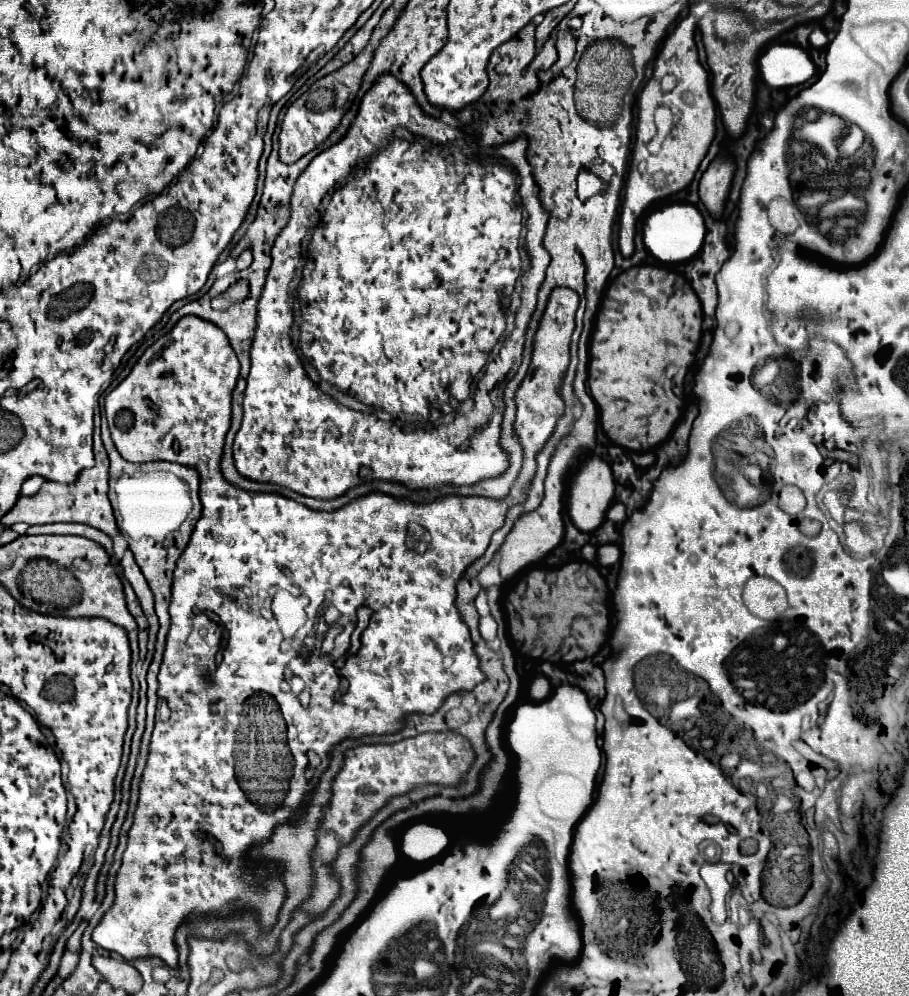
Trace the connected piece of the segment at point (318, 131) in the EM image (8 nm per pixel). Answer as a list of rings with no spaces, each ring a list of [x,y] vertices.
[[[304,97],[296,99],[284,115],[278,139],[280,159],[284,163],[296,163],[328,139],[328,111],[314,113],[306,107]]]

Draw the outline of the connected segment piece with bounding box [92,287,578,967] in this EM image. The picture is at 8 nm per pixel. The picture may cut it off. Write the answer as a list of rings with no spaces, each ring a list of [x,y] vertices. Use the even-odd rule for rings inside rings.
[[[556,287],[556,289],[552,289],[552,293],[550,293],[550,297],[548,297],[546,311],[544,311],[544,315],[542,315],[542,319],[540,319],[540,323],[538,323],[538,329],[536,329],[536,333],[534,333],[532,365],[530,365],[530,369],[528,369],[528,375],[526,375],[526,379],[522,381],[522,385],[518,387],[518,391],[516,391],[516,395],[514,395],[514,401],[516,401],[516,405],[518,405],[518,419],[516,419],[516,423],[514,423],[514,433],[518,435],[518,441],[520,441],[520,445],[522,445],[524,463],[522,463],[520,475],[516,477],[516,481],[514,481],[514,485],[512,485],[510,493],[508,493],[504,499],[488,499],[488,497],[478,497],[478,495],[472,495],[472,497],[462,497],[462,495],[446,495],[446,497],[440,497],[440,499],[436,499],[436,501],[430,501],[430,503],[414,503],[414,501],[408,501],[408,499],[398,499],[398,497],[392,497],[392,495],[386,495],[386,493],[368,493],[368,495],[362,495],[362,497],[356,497],[356,499],[352,499],[348,505],[344,505],[344,507],[340,507],[340,509],[336,509],[336,511],[330,511],[330,513],[326,513],[326,511],[314,511],[314,509],[310,509],[310,507],[306,507],[306,505],[302,505],[302,503],[296,503],[294,499],[290,499],[290,497],[284,497],[284,495],[278,495],[278,493],[242,493],[242,491],[238,491],[238,487],[234,487],[230,481],[226,481],[226,479],[224,479],[224,475],[222,475],[222,471],[220,471],[220,457],[222,457],[222,447],[224,447],[226,433],[228,433],[228,429],[230,429],[230,415],[232,415],[232,391],[234,391],[234,387],[236,387],[236,381],[238,381],[238,375],[240,375],[240,361],[238,361],[238,357],[236,357],[236,353],[234,353],[234,349],[232,349],[232,345],[230,345],[230,341],[228,341],[226,333],[224,333],[224,331],[222,331],[218,325],[212,325],[212,321],[206,321],[206,319],[200,319],[200,317],[192,317],[192,315],[188,315],[188,317],[182,317],[182,319],[180,319],[180,321],[174,325],[174,329],[172,329],[168,335],[160,337],[160,339],[158,339],[154,345],[150,345],[150,347],[144,351],[144,355],[138,359],[138,363],[134,365],[134,369],[130,371],[130,375],[128,375],[128,377],[126,377],[126,379],[124,379],[124,381],[122,381],[122,383],[120,383],[120,385],[118,385],[118,387],[112,391],[112,393],[108,393],[108,395],[106,395],[106,399],[104,399],[104,401],[106,401],[106,403],[104,403],[104,409],[106,409],[106,417],[108,417],[108,427],[110,427],[112,441],[114,441],[114,445],[118,447],[120,455],[122,455],[126,461],[130,461],[130,463],[150,463],[150,461],[168,459],[168,461],[172,461],[172,463],[178,463],[178,465],[184,465],[184,467],[192,467],[192,469],[196,469],[196,471],[198,471],[198,475],[200,475],[200,501],[202,501],[202,517],[200,517],[200,521],[196,523],[196,529],[194,529],[194,533],[192,533],[192,537],[190,537],[190,543],[188,543],[188,547],[184,549],[184,553],[180,555],[180,559],[178,559],[178,563],[176,563],[176,571],[174,571],[174,585],[172,585],[172,603],[170,603],[170,619],[172,619],[172,625],[170,625],[168,639],[166,639],[164,661],[162,661],[162,665],[160,665],[160,673],[158,673],[158,683],[160,683],[160,687],[158,687],[158,697],[162,697],[162,699],[166,701],[166,705],[172,709],[172,715],[170,715],[166,721],[160,721],[160,723],[156,723],[156,727],[154,727],[154,733],[152,733],[152,743],[150,743],[150,755],[148,755],[148,765],[146,765],[146,769],[144,769],[142,783],[140,783],[140,799],[138,799],[138,809],[136,809],[136,815],[134,815],[134,825],[132,825],[132,829],[130,829],[130,833],[128,833],[128,849],[126,849],[126,853],[124,853],[124,861],[122,861],[122,867],[120,867],[120,871],[118,871],[118,877],[116,877],[116,899],[114,899],[114,905],[112,905],[112,907],[106,911],[106,915],[102,917],[100,925],[98,925],[98,927],[94,929],[94,933],[92,933],[92,939],[94,939],[94,941],[96,941],[96,943],[102,947],[102,949],[116,951],[116,953],[120,953],[124,959],[128,959],[128,961],[130,961],[130,959],[138,959],[138,957],[142,957],[142,955],[156,955],[156,957],[164,959],[164,961],[166,961],[170,967],[176,967],[176,963],[178,963],[178,951],[176,951],[176,945],[174,945],[174,939],[172,939],[172,937],[174,937],[174,931],[176,931],[176,927],[180,925],[180,921],[182,921],[182,919],[184,919],[188,913],[192,913],[192,911],[198,911],[198,913],[208,913],[208,911],[222,913],[222,911],[228,911],[228,909],[240,907],[240,905],[244,905],[244,903],[246,903],[246,905],[252,905],[252,907],[256,907],[256,911],[258,911],[258,915],[260,915],[260,923],[262,923],[262,927],[272,927],[272,925],[276,923],[278,909],[280,909],[280,905],[282,905],[282,901],[284,901],[284,885],[282,885],[278,879],[270,879],[270,881],[266,881],[266,883],[264,883],[264,889],[260,889],[260,883],[258,883],[258,881],[254,881],[254,879],[252,879],[252,873],[250,873],[250,869],[246,869],[244,851],[246,851],[246,849],[248,849],[252,843],[266,841],[266,839],[270,837],[272,829],[274,829],[278,823],[282,823],[282,821],[286,821],[288,817],[292,817],[292,815],[294,815],[294,809],[296,809],[296,807],[300,807],[300,805],[304,803],[306,795],[312,791],[312,785],[308,783],[308,777],[306,777],[308,753],[310,753],[310,751],[314,751],[314,753],[316,753],[316,755],[322,759],[322,763],[320,763],[320,765],[322,765],[322,769],[326,769],[326,765],[328,765],[328,751],[330,751],[330,749],[332,749],[336,743],[340,743],[342,739],[346,739],[346,737],[360,737],[360,735],[372,735],[372,733],[376,733],[376,735],[394,733],[394,731],[398,731],[398,729],[402,727],[402,717],[404,717],[404,715],[408,715],[408,713],[434,713],[434,711],[436,711],[436,709],[442,705],[442,701],[444,701],[444,699],[446,699],[450,693],[456,693],[456,691],[460,691],[460,689],[474,689],[478,683],[482,683],[482,681],[484,681],[484,673],[480,671],[480,667],[478,667],[478,657],[476,657],[476,653],[474,653],[474,649],[472,649],[472,641],[470,641],[468,627],[466,627],[466,623],[462,621],[462,617],[460,617],[458,609],[454,607],[454,599],[456,599],[456,581],[462,577],[462,573],[466,571],[466,567],[468,567],[468,565],[470,565],[474,559],[478,559],[478,557],[480,557],[480,555],[486,551],[486,547],[488,547],[488,543],[490,543],[490,537],[492,537],[492,533],[494,533],[496,529],[500,529],[500,527],[502,527],[502,523],[504,523],[506,509],[508,509],[510,505],[516,505],[516,503],[524,501],[524,493],[526,493],[526,489],[528,489],[528,483],[530,483],[530,479],[534,477],[534,471],[536,471],[536,453],[538,453],[538,451],[544,447],[546,439],[548,439],[548,437],[550,437],[550,433],[554,431],[554,425],[556,425],[558,417],[564,413],[564,403],[562,403],[562,399],[560,399],[560,395],[558,395],[558,387],[560,387],[560,383],[562,383],[564,371],[566,371],[566,367],[568,367],[568,361],[570,361],[568,347],[570,347],[570,337],[572,337],[572,331],[574,331],[574,313],[576,313],[576,309],[578,309],[578,295],[576,295],[576,291],[572,291],[572,289],[566,289],[566,287]],[[410,521],[416,521],[416,523],[420,523],[422,527],[426,527],[426,529],[432,533],[432,543],[426,547],[424,555],[418,555],[418,553],[414,553],[414,551],[408,551],[408,549],[406,549],[406,543],[404,543],[404,541],[406,541],[406,525],[408,525]],[[278,589],[286,589],[286,591],[290,591],[292,595],[304,595],[304,597],[308,597],[308,599],[310,599],[310,603],[308,603],[308,607],[306,607],[306,613],[308,613],[308,619],[310,619],[310,625],[312,625],[312,627],[310,627],[310,629],[312,629],[312,631],[310,631],[310,633],[312,633],[312,651],[294,649],[294,651],[288,651],[286,655],[280,651],[280,643],[282,643],[282,631],[280,631],[278,623],[274,623],[274,621],[266,619],[266,613],[270,611],[270,601],[272,601],[272,595],[274,595]],[[324,601],[327,606],[334,606],[338,611],[340,611],[340,613],[342,613],[342,615],[340,615],[340,619],[338,619],[338,625],[340,625],[340,627],[348,627],[348,629],[344,629],[344,633],[342,633],[342,635],[350,635],[350,633],[353,631],[350,638],[350,649],[348,651],[348,655],[350,655],[350,657],[346,659],[346,665],[344,665],[344,667],[336,667],[337,669],[340,669],[340,675],[342,675],[344,679],[348,679],[346,695],[335,695],[339,692],[338,687],[336,687],[336,689],[332,689],[330,693],[328,693],[328,691],[312,691],[312,671],[308,671],[308,669],[300,669],[300,663],[302,663],[302,661],[296,661],[296,659],[292,659],[292,663],[290,663],[290,659],[288,659],[288,655],[300,655],[302,659],[304,659],[306,655],[310,655],[310,657],[308,657],[308,661],[312,659],[312,655],[318,655],[318,663],[334,663],[334,661],[338,659],[338,657],[334,657],[334,653],[322,655],[322,641],[324,641],[324,633],[328,631],[328,625],[324,625],[324,631],[318,631],[318,629],[316,629],[316,621],[318,621],[318,615],[322,613],[322,603],[324,603]],[[220,623],[224,623],[224,631],[232,631],[232,635],[228,635],[228,639],[224,639],[224,641],[222,641],[222,637],[224,637],[224,635],[222,635],[222,631],[220,631]],[[256,693],[266,693],[266,695],[270,695],[270,697],[274,697],[274,699],[276,699],[276,703],[278,703],[278,707],[280,707],[280,713],[282,713],[282,717],[284,717],[284,721],[286,721],[286,725],[288,725],[288,745],[286,745],[286,725],[274,725],[274,711],[276,711],[276,703],[264,703],[262,707],[258,707],[258,713],[256,713],[256,705],[252,705],[252,711],[250,711],[250,707],[246,707],[246,705],[244,705],[244,701],[246,701],[248,697],[256,695]],[[366,713],[370,713],[370,715],[374,715],[374,713],[380,713],[380,715],[386,719],[386,725],[384,725],[384,727],[370,727],[368,723],[370,723],[372,719],[366,719]],[[292,761],[295,762],[293,776]],[[238,779],[240,779],[240,783],[288,783],[288,779],[290,779],[288,791],[286,791],[286,797],[284,797],[284,805],[278,805],[278,807],[262,807],[262,805],[258,805],[258,803],[252,803],[252,801],[248,799],[248,795],[246,795],[246,791],[244,791],[244,789],[238,785]],[[196,831],[204,831],[204,833],[202,833],[202,837],[204,837],[204,835],[212,835],[212,839],[220,839],[220,843],[224,843],[224,847],[188,847],[188,835],[200,835],[200,833],[196,833]],[[232,847],[240,847],[240,851],[236,851],[236,855],[232,855]]]

